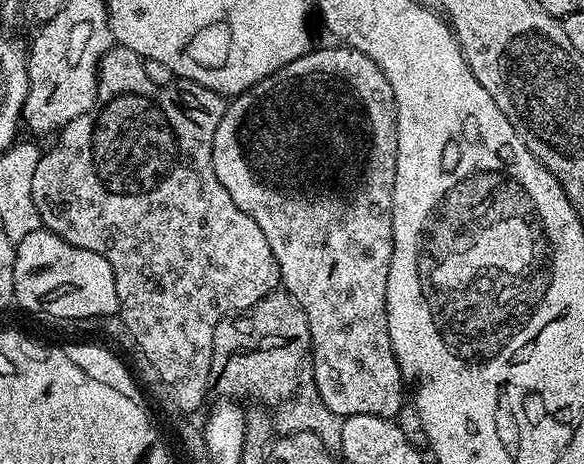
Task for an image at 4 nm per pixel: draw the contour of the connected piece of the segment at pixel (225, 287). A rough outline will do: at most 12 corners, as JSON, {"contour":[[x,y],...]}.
{"contour":[[108,48],[35,166],[177,408],[281,284],[215,178],[226,97]]}

